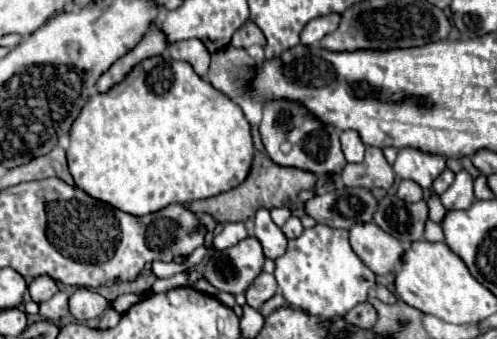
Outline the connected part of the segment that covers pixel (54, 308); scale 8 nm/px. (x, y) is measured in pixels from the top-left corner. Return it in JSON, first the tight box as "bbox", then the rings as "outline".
{"bbox":[39,292,69,320],"outline":[[[57,292],[51,300],[39,304],[39,314],[45,320],[61,320],[63,316],[69,314],[69,294]]]}

